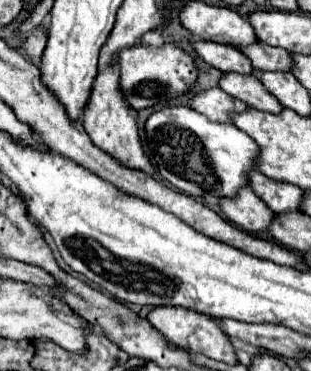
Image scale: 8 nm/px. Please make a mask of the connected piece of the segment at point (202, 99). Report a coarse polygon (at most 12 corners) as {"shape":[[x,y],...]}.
{"shape":[[207,89],[189,107],[211,121],[231,123],[229,113],[247,105],[223,89]]}

